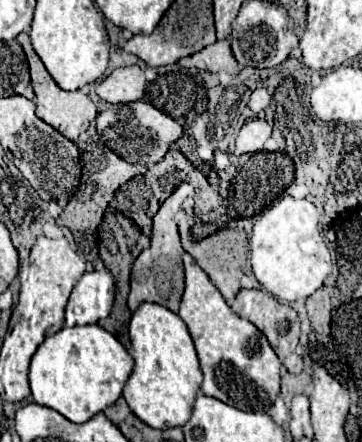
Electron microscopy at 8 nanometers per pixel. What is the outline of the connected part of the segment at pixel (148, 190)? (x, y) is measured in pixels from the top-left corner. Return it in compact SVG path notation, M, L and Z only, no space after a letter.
M176 148L168 150L168 154L154 164L146 174L132 178L130 182L126 182L118 192L116 192L116 208L128 216L130 220L134 220L138 224L138 228L144 232L144 236L150 236L152 232L152 218L158 212L158 208L162 206L162 202L174 192L181 182L183 182L188 174L194 170L192 162L188 162Z

